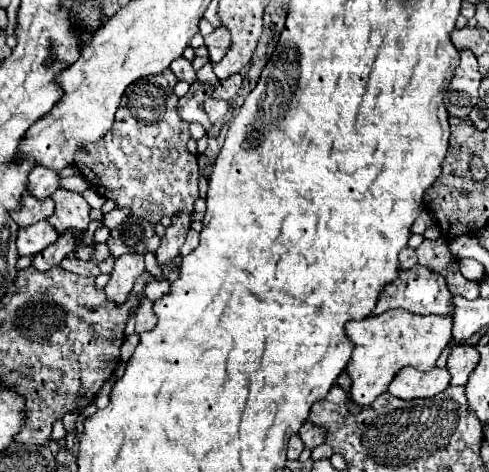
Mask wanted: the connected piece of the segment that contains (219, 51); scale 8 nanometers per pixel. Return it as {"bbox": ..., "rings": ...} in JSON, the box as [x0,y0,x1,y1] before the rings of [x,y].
{"bbox":[204,27,230,65],"rings":[[[218,27],[208,37],[204,37],[204,43],[206,43],[208,51],[210,51],[210,63],[214,65],[228,51],[228,47],[230,47],[230,33],[224,27]]]}

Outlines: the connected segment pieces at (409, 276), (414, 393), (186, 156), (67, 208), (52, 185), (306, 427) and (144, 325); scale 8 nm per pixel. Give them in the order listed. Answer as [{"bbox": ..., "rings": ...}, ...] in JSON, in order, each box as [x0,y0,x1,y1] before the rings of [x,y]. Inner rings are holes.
[{"bbox":[372,265,452,315],"rings":[[[414,265],[412,269],[408,271],[400,271],[398,279],[394,279],[392,283],[388,283],[384,287],[384,291],[380,293],[380,299],[376,303],[376,309],[372,311],[374,315],[380,315],[388,309],[396,309],[396,307],[402,307],[402,309],[408,309],[412,313],[418,313],[418,315],[430,315],[430,313],[436,313],[436,315],[450,315],[452,313],[452,293],[448,291],[446,283],[444,283],[444,277],[442,275],[436,275],[434,271],[430,271],[428,267],[422,267],[422,265]]]},{"bbox":[388,367,450,399],"rings":[[[404,367],[388,385],[388,393],[400,399],[434,397],[448,385],[450,385],[448,367],[434,367],[428,373],[420,373],[414,367]]]},{"bbox":[74,71,198,225],"rings":[[[172,71],[154,75],[146,83],[132,83],[122,97],[108,135],[80,149],[74,157],[74,165],[86,181],[92,181],[90,187],[98,195],[154,225],[176,211],[192,211],[198,199],[198,163],[196,155],[186,149],[190,131],[176,111],[176,83]]]},{"bbox":[48,187,90,235],"rings":[[[62,187],[52,195],[52,199],[56,203],[56,209],[48,217],[48,221],[56,227],[56,231],[64,233],[66,229],[74,229],[78,235],[84,233],[90,223],[90,205],[86,203],[86,199],[80,193],[66,191]]]},{"bbox":[28,167,60,199],"rings":[[[34,167],[34,171],[28,175],[28,193],[36,195],[36,199],[46,199],[60,187],[60,177],[56,171],[46,167]]]},{"bbox":[300,423,324,449],"rings":[[[304,423],[302,427],[300,427],[300,437],[302,437],[302,441],[304,441],[304,445],[306,445],[306,449],[316,449],[318,445],[322,445],[324,443],[324,431],[320,429],[320,427],[314,427],[312,423]]]},{"bbox":[134,299,158,333],"rings":[[[142,299],[136,313],[134,313],[134,319],[136,319],[136,333],[144,333],[144,331],[154,329],[158,319],[156,319],[156,315],[152,311],[152,301]]]}]

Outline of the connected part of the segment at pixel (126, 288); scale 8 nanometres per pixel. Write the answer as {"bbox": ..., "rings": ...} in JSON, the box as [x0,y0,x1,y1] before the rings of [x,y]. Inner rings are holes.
{"bbox":[104,253,144,305],"rings":[[[128,253],[116,259],[114,271],[110,273],[110,281],[104,287],[104,293],[108,301],[114,301],[116,305],[124,305],[128,301],[128,295],[136,283],[136,279],[144,273],[144,257],[136,253]]]}

